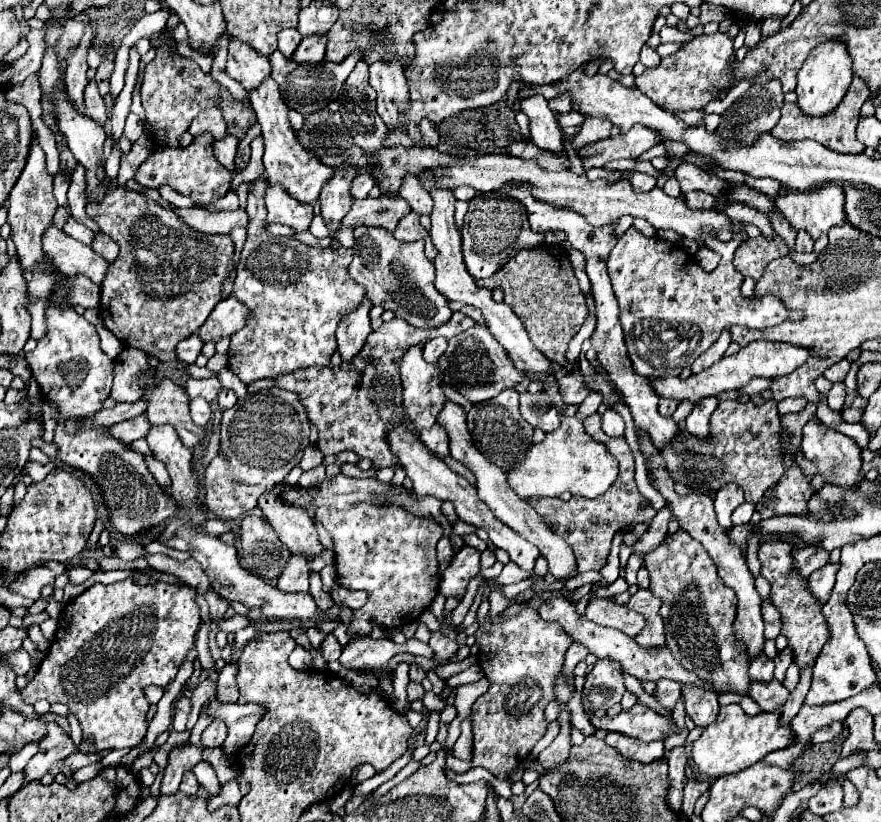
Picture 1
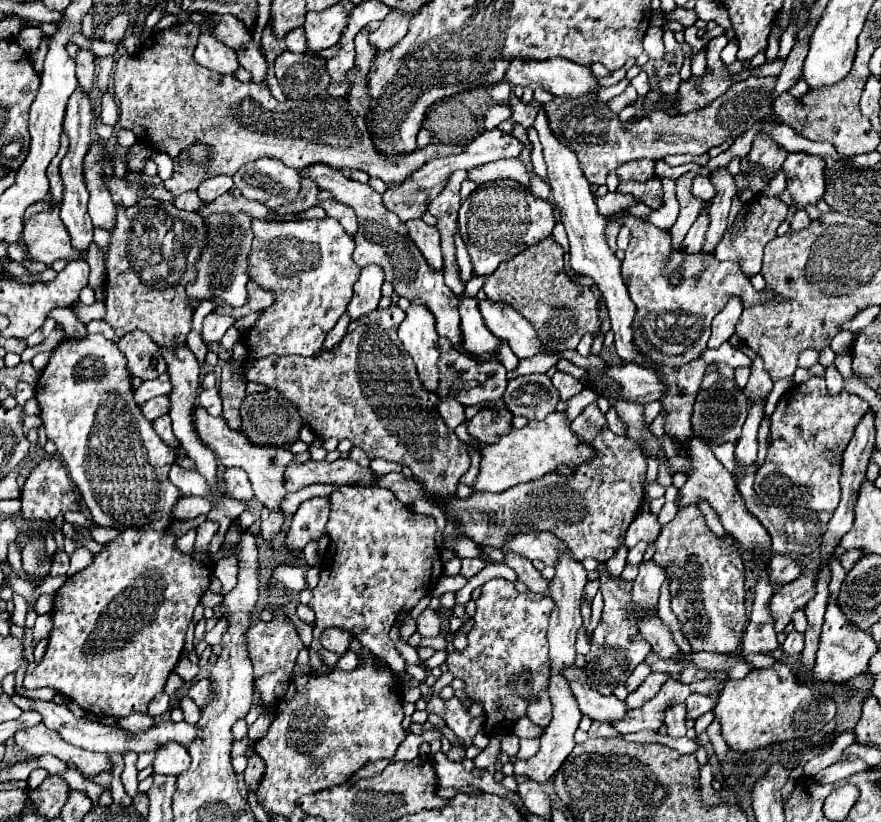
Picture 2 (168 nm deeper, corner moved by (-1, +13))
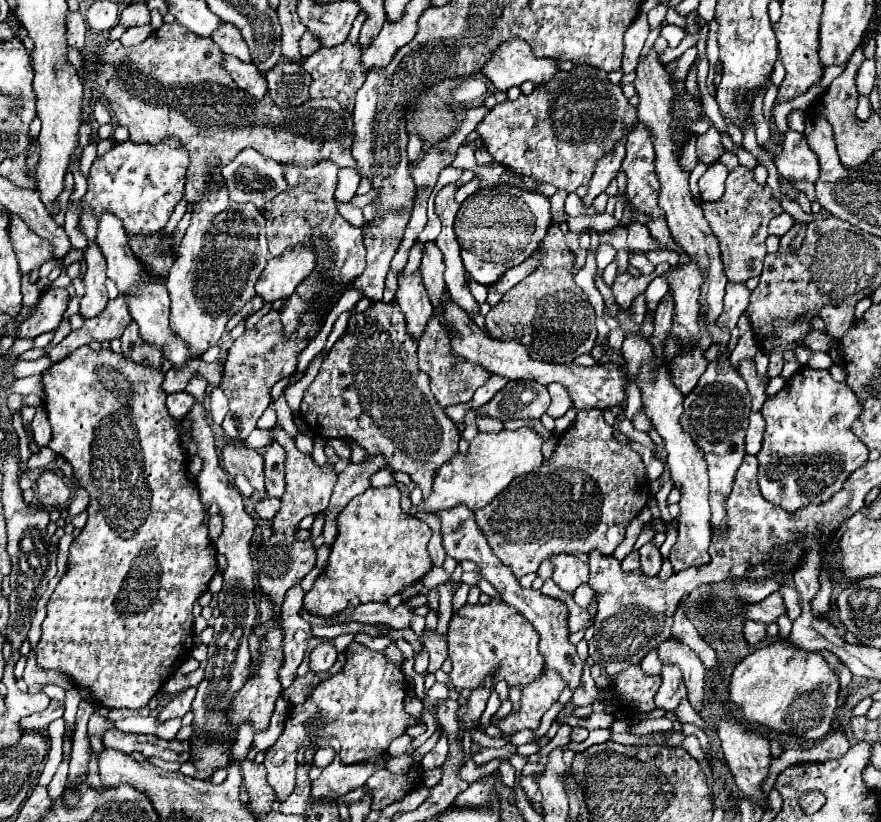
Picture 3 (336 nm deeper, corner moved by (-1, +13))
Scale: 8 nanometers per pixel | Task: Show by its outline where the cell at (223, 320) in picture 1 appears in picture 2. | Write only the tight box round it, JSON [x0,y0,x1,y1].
[214,280,274,318]

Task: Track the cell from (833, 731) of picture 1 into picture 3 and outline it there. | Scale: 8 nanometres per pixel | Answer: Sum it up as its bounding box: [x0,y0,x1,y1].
[728,642,838,740]

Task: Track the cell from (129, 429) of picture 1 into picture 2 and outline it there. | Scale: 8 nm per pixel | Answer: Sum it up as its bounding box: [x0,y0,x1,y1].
[142,396,170,420]

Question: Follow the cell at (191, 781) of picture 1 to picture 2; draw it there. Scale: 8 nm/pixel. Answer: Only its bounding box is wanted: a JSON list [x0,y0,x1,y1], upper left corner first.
[154,742,190,776]

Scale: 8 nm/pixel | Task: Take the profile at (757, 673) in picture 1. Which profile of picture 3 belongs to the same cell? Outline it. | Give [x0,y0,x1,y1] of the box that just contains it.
[744,620,766,646]

